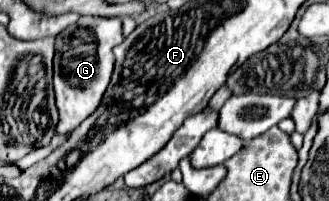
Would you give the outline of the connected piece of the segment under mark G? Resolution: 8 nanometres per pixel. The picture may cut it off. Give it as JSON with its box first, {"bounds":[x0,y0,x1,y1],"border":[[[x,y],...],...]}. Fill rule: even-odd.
{"bounds":[54,16,124,134],"border":[[[80,16],[80,20],[56,36],[56,54],[54,54],[54,92],[56,92],[56,106],[60,110],[58,134],[70,134],[84,118],[88,118],[104,90],[108,88],[112,68],[114,68],[114,54],[112,48],[124,40],[122,36],[122,18],[100,18],[100,16]]]}

